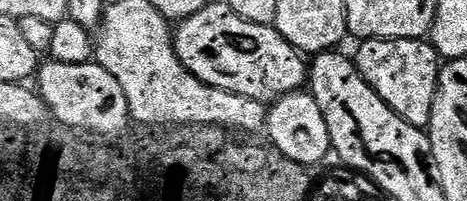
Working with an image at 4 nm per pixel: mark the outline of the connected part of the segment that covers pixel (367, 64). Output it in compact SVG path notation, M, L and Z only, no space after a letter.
M427 40L366 41L354 53L356 68L370 87L406 123L427 130L432 118L432 104L440 82L442 58Z

